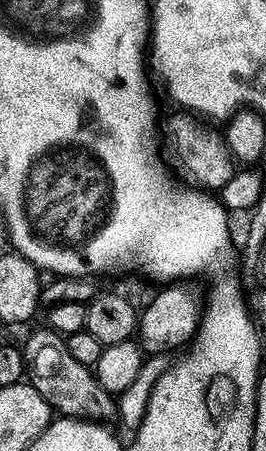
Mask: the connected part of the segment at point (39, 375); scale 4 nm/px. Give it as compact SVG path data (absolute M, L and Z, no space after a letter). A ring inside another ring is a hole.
M51 328L43 329L34 331L29 336L28 343L22 346L27 381L31 382L34 388L38 388L38 392L42 392L42 400L46 400L46 404L50 404L57 415L66 418L86 418L90 422L101 424L112 424L112 421L117 421L117 399L109 390L102 388L99 378L89 367L78 364L78 360L70 356L70 348L62 341L61 335Z

